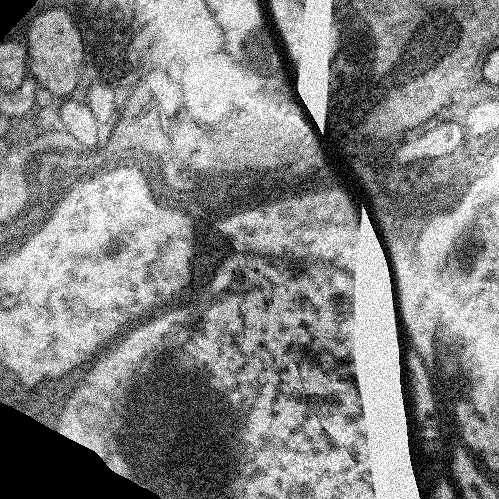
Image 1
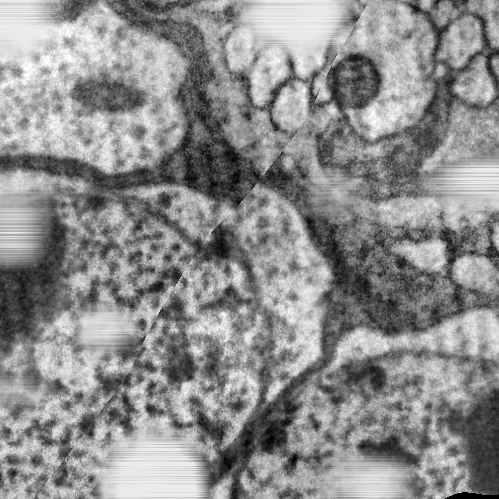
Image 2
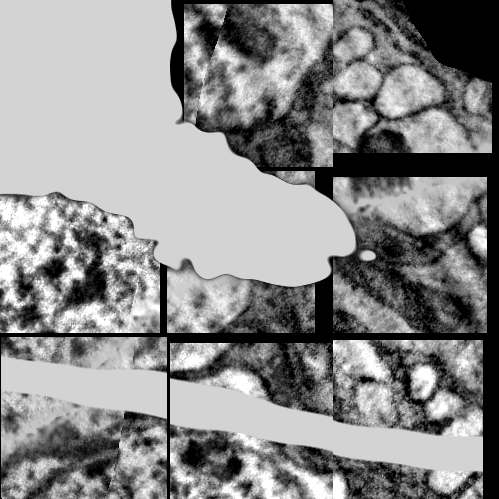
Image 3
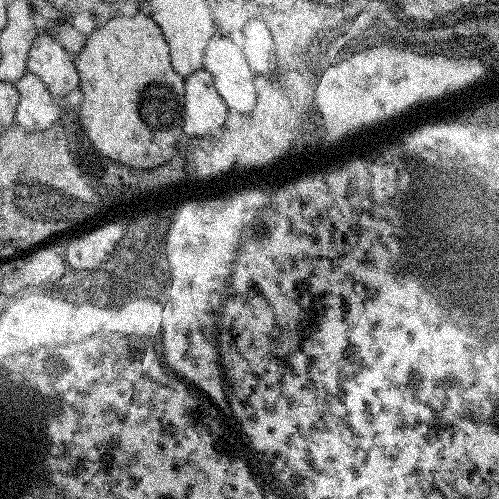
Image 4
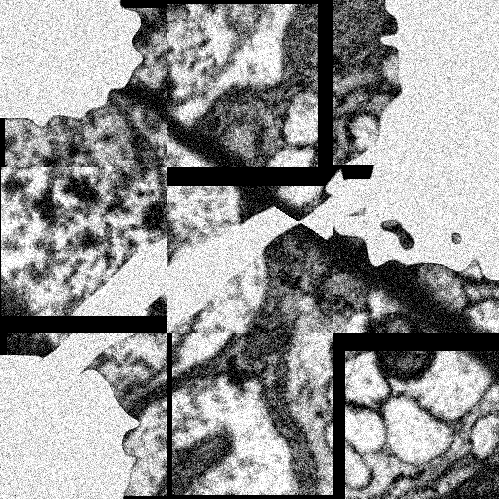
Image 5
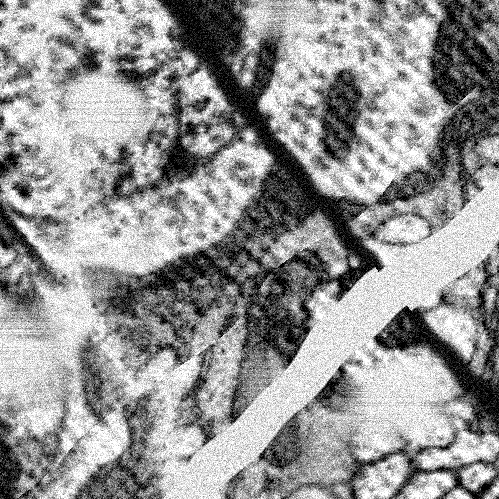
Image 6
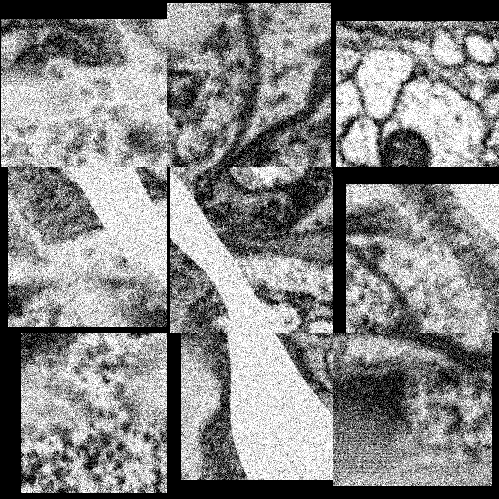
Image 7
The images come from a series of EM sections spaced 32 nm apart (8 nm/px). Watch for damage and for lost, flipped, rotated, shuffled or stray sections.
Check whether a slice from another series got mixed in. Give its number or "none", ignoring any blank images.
none

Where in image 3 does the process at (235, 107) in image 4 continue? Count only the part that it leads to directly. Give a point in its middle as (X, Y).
(359, 82)

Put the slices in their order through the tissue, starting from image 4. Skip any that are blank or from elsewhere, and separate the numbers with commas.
4, 1, 7, 2, 6, 5, 3

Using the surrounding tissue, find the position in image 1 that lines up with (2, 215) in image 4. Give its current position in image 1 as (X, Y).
(477, 25)

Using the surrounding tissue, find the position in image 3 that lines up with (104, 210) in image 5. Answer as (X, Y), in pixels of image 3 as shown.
(112, 272)

